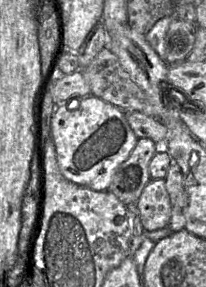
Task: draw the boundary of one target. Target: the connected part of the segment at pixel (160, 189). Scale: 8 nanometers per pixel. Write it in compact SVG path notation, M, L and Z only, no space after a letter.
M151 179L144 187L136 208L144 230L155 231L167 227L171 217L171 201L165 179Z

